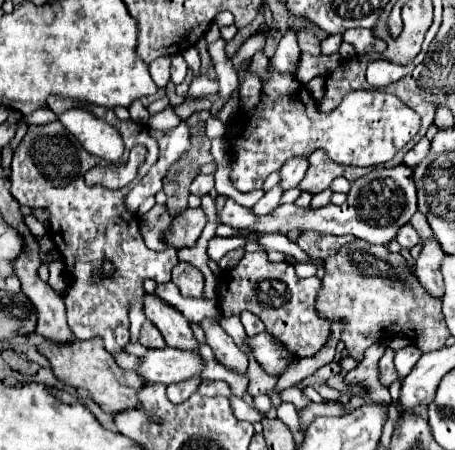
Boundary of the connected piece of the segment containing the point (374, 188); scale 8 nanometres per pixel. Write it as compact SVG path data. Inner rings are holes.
M400 164L394 168L374 168L372 172L368 172L366 176L358 178L352 182L352 188L348 192L348 198L344 204L334 206L328 204L324 208L298 208L294 204L282 204L278 208L274 208L270 214L266 216L254 216L252 210L238 206L234 200L228 200L224 204L224 208L218 212L218 222L220 224L228 224L232 228L250 228L250 230L260 230L260 232L278 232L278 230L316 230L322 234L352 234L354 238L366 240L368 244L378 244L378 246L386 246L390 244L396 234L398 228L402 228L404 224L410 222L410 218L416 212L416 186L414 186L414 178L412 178L412 168Z

